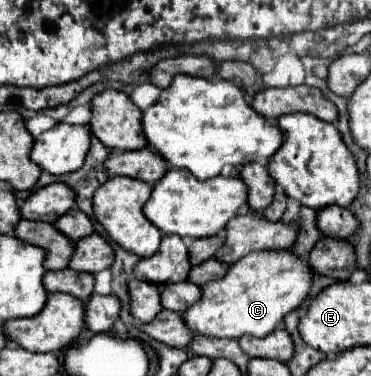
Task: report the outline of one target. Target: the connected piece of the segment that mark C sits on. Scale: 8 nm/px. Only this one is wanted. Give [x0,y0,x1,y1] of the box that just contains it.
[181,251,313,339]

